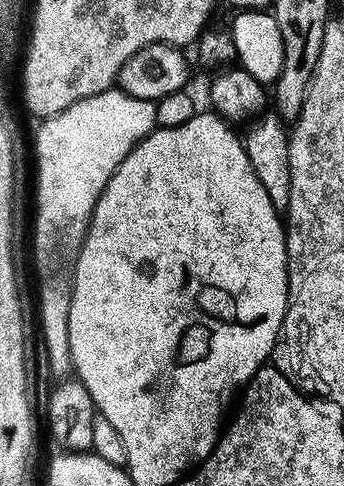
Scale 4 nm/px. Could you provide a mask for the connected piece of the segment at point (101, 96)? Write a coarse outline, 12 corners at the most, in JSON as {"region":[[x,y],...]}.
{"region":[[113,89],[36,135],[40,319],[52,371],[72,367],[69,276],[98,197],[157,126]]}

